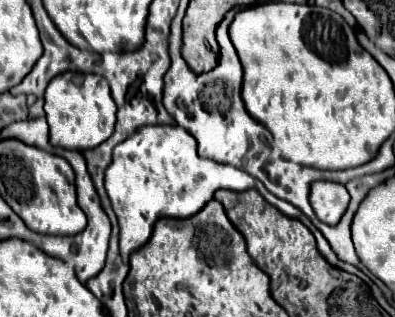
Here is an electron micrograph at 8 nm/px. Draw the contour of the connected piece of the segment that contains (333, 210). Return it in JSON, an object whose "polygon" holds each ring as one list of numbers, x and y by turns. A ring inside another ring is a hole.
{"polygon":[[316,181,310,187,310,205,320,221,328,225,336,225,346,211,350,195,344,185,334,181]]}

